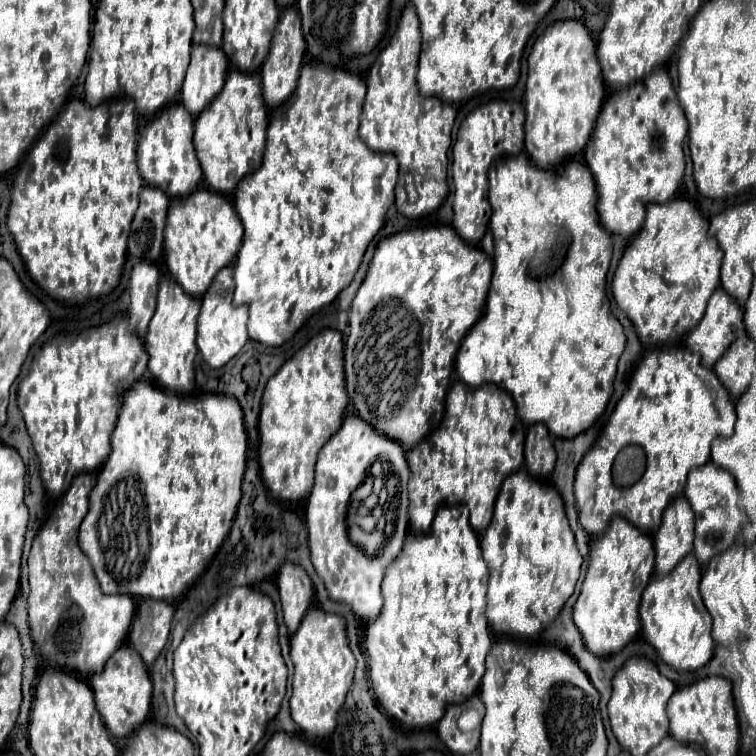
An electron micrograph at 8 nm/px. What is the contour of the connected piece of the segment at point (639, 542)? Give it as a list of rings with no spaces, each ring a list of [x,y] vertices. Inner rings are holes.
[[[614,519],[602,537],[596,537],[590,549],[590,565],[582,583],[582,593],[574,605],[574,623],[578,625],[586,649],[596,657],[608,657],[622,651],[640,631],[638,601],[654,573],[654,543],[626,519]]]

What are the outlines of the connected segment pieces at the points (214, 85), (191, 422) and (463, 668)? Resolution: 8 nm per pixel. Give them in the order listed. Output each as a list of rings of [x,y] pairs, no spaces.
[[[194,45],[192,47],[192,61],[186,71],[180,103],[184,109],[198,117],[214,97],[222,91],[226,81],[228,61],[222,49],[214,49],[212,45]]]
[[[138,381],[126,395],[122,397],[122,407],[118,413],[116,429],[112,431],[112,453],[104,467],[96,475],[96,485],[90,493],[90,509],[88,515],[84,517],[80,525],[80,547],[90,559],[94,573],[102,585],[104,593],[120,593],[120,595],[132,595],[132,597],[148,597],[156,601],[166,601],[174,603],[178,601],[196,581],[198,577],[208,569],[210,561],[214,559],[218,547],[230,533],[234,513],[240,501],[240,485],[246,469],[246,449],[248,449],[248,439],[246,439],[246,427],[244,427],[244,415],[234,397],[226,395],[214,395],[214,393],[204,393],[204,395],[186,395],[178,397],[178,393],[166,393],[160,387],[154,387],[146,381]]]
[[[464,505],[438,509],[432,521],[432,531],[428,535],[406,537],[398,561],[386,569],[382,581],[384,609],[374,623],[366,626],[364,648],[368,675],[380,707],[404,727],[432,727],[444,717],[448,705],[470,699],[480,687],[486,671],[484,659],[492,647],[490,627],[484,617],[486,589],[488,567]]]

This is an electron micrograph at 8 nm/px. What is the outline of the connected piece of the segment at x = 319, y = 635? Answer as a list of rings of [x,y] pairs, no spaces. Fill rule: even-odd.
[[[312,607],[292,635],[290,647],[294,661],[290,715],[308,739],[328,739],[336,729],[338,711],[344,705],[356,669],[356,659],[348,647],[346,623],[340,615]]]

